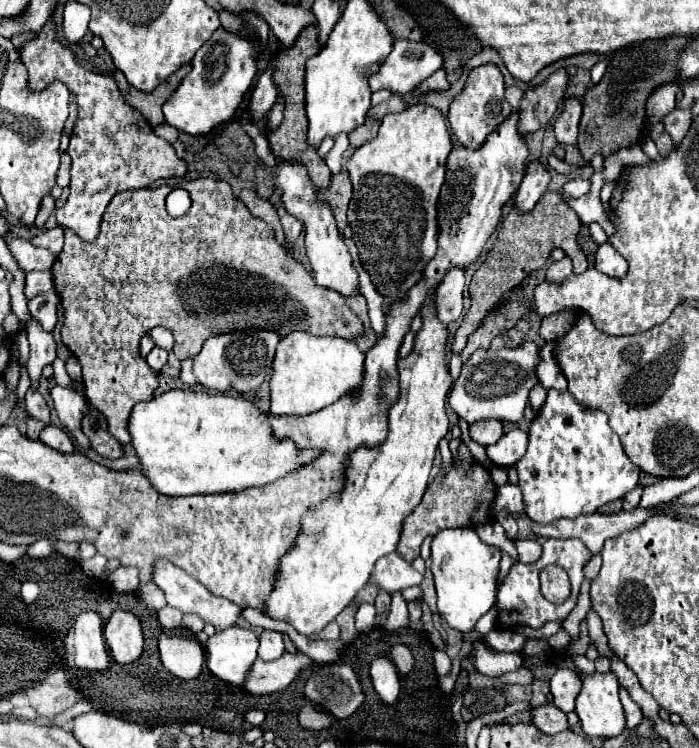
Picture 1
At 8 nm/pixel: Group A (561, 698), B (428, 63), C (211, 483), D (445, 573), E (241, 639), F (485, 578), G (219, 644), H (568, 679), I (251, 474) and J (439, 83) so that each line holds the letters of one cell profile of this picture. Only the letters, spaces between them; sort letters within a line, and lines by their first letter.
A H
B
C I
D F
E G
J

